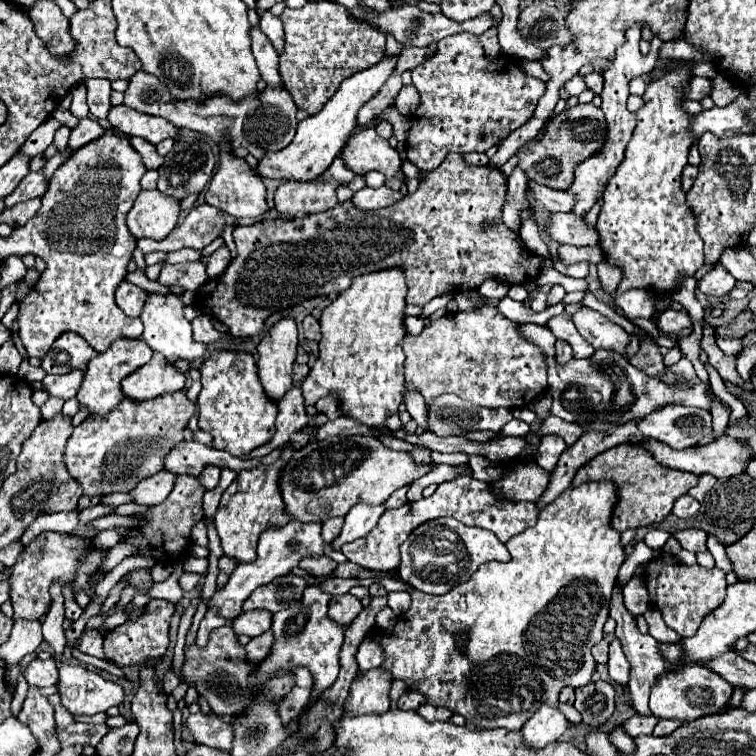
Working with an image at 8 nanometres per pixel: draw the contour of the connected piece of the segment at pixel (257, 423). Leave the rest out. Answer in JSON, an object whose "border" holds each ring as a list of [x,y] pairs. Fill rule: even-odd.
{"border":[[[215,350],[201,364],[201,384],[203,390],[197,398],[199,428],[213,436],[213,448],[243,456],[273,438],[277,402],[265,394],[253,354]]]}

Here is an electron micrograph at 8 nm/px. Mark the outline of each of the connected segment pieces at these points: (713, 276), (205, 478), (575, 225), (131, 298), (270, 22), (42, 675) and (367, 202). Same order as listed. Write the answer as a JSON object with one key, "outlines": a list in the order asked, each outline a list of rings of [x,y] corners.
{"outlines":[[[[713,266],[699,282],[697,282],[697,290],[707,294],[707,296],[725,296],[731,286],[735,286],[735,278],[721,266]]],[[[207,466],[205,470],[203,470],[203,474],[199,476],[199,482],[207,488],[207,490],[213,490],[217,484],[219,484],[219,468],[217,466]]],[[[553,214],[549,224],[549,234],[561,244],[573,246],[597,246],[599,232],[595,226],[589,226],[585,218],[577,214]]],[[[123,280],[115,292],[115,300],[127,316],[139,316],[139,310],[143,308],[145,298],[147,298],[147,292],[127,280]]],[[[263,14],[261,16],[261,32],[271,40],[271,44],[275,46],[275,50],[277,50],[277,54],[281,54],[283,52],[283,44],[285,44],[285,34],[283,34],[283,24],[281,24],[281,20],[277,18],[277,16],[273,16],[273,14]]],[[[55,658],[49,660],[33,660],[27,670],[25,670],[25,678],[29,682],[29,686],[55,686],[59,682],[59,674],[57,674],[57,662]]],[[[367,186],[355,194],[353,204],[363,208],[363,210],[375,210],[375,208],[391,206],[397,200],[401,200],[401,192],[395,192],[387,186],[381,186],[381,188],[369,188]]]]}

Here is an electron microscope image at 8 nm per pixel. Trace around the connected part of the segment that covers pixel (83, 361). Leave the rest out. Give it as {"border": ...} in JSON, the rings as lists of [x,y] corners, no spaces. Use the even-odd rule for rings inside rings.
{"border":[[[63,332],[51,346],[51,350],[41,358],[41,368],[47,374],[67,374],[75,368],[85,368],[91,358],[95,358],[95,350],[79,338],[75,332]]]}

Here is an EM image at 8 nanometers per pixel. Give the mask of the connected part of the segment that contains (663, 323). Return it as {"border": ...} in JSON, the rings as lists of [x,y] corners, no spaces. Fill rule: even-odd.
{"border":[[[667,308],[657,320],[659,332],[665,332],[665,334],[675,334],[675,332],[681,332],[681,330],[685,330],[689,326],[691,326],[691,318],[689,318],[689,314],[685,310]]]}

